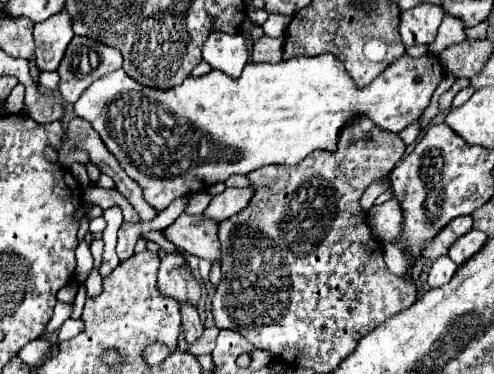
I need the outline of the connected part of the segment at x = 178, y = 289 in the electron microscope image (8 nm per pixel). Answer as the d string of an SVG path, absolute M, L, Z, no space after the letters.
M160 252L160 270L158 270L158 288L162 296L176 300L178 304L198 306L200 302L200 284L190 272L190 266L182 254Z

